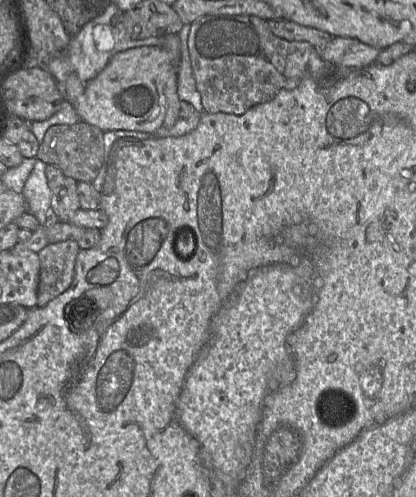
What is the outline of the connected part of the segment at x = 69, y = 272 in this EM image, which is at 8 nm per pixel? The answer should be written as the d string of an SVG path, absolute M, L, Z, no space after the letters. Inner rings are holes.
M66 240L48 244L38 253L40 275L37 307L46 306L70 287L79 250L77 241Z

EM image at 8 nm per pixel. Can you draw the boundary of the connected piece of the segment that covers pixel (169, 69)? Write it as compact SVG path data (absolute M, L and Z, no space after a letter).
M140 46L118 52L95 78L86 83L84 93L73 103L73 107L81 121L94 125L103 132L127 130L152 133L163 125L166 112L164 90L166 83L174 75L177 75L176 65L161 46Z

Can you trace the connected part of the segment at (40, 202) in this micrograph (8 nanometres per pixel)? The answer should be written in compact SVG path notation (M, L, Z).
M37 159L21 193L26 201L27 211L37 218L40 225L48 224L52 216L46 166L46 163Z

